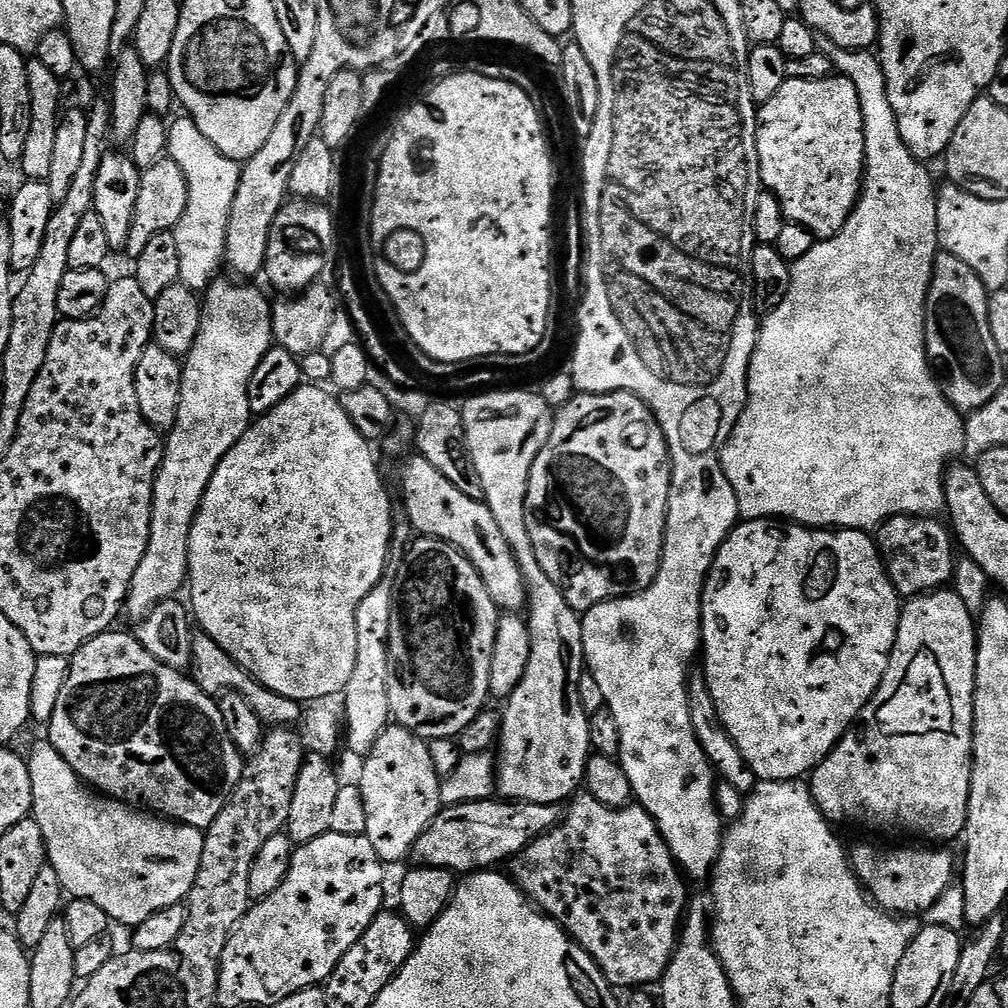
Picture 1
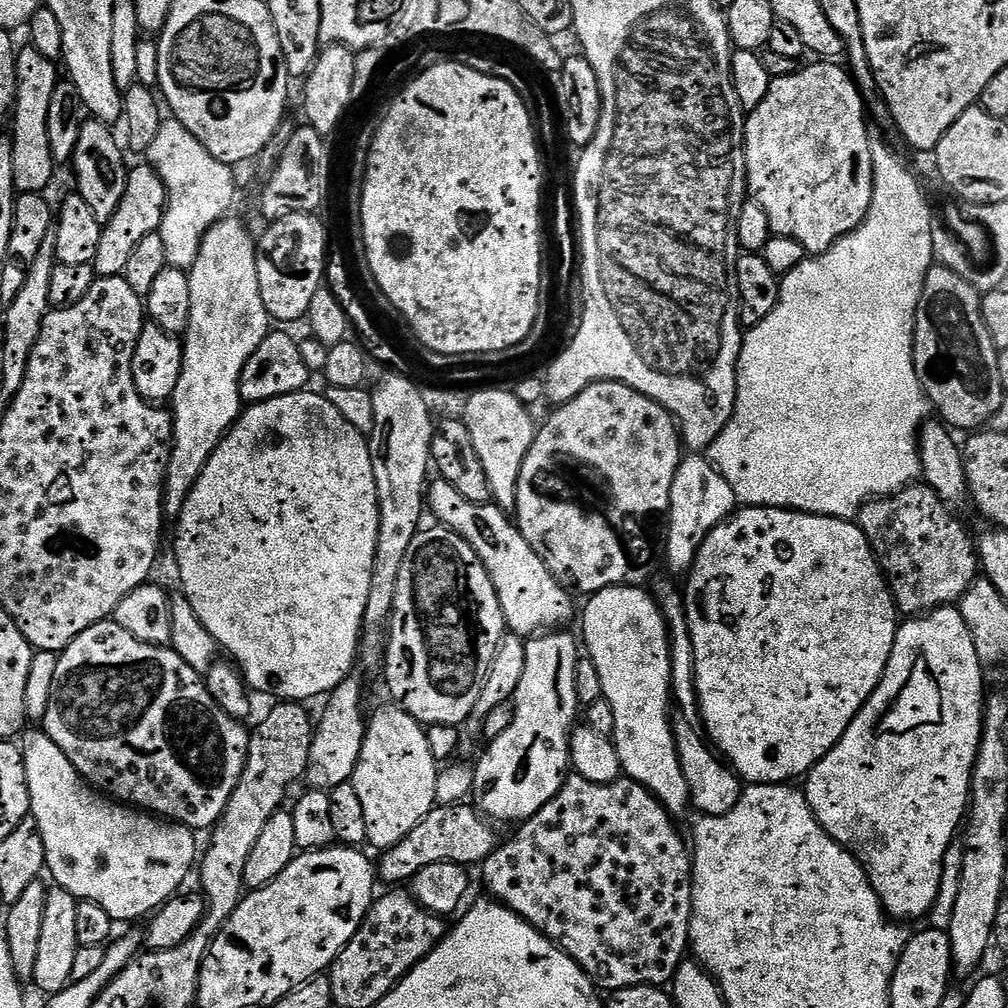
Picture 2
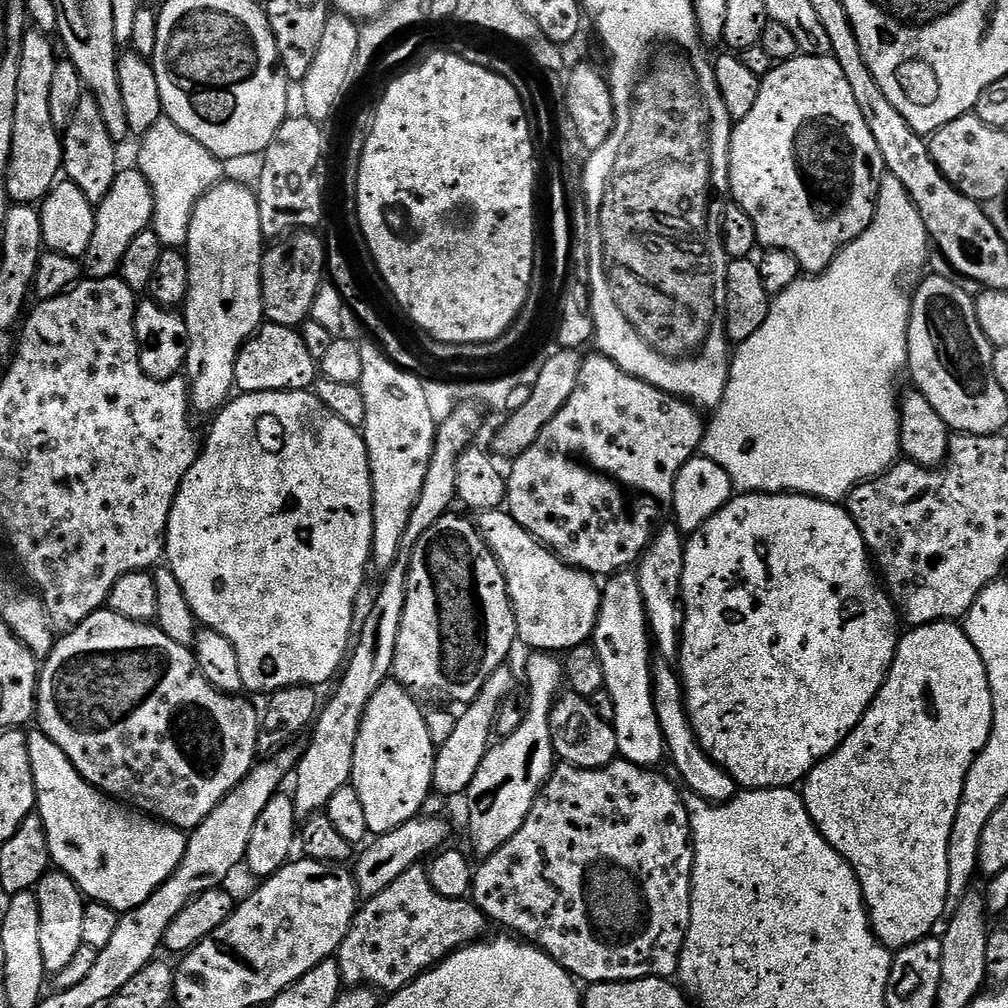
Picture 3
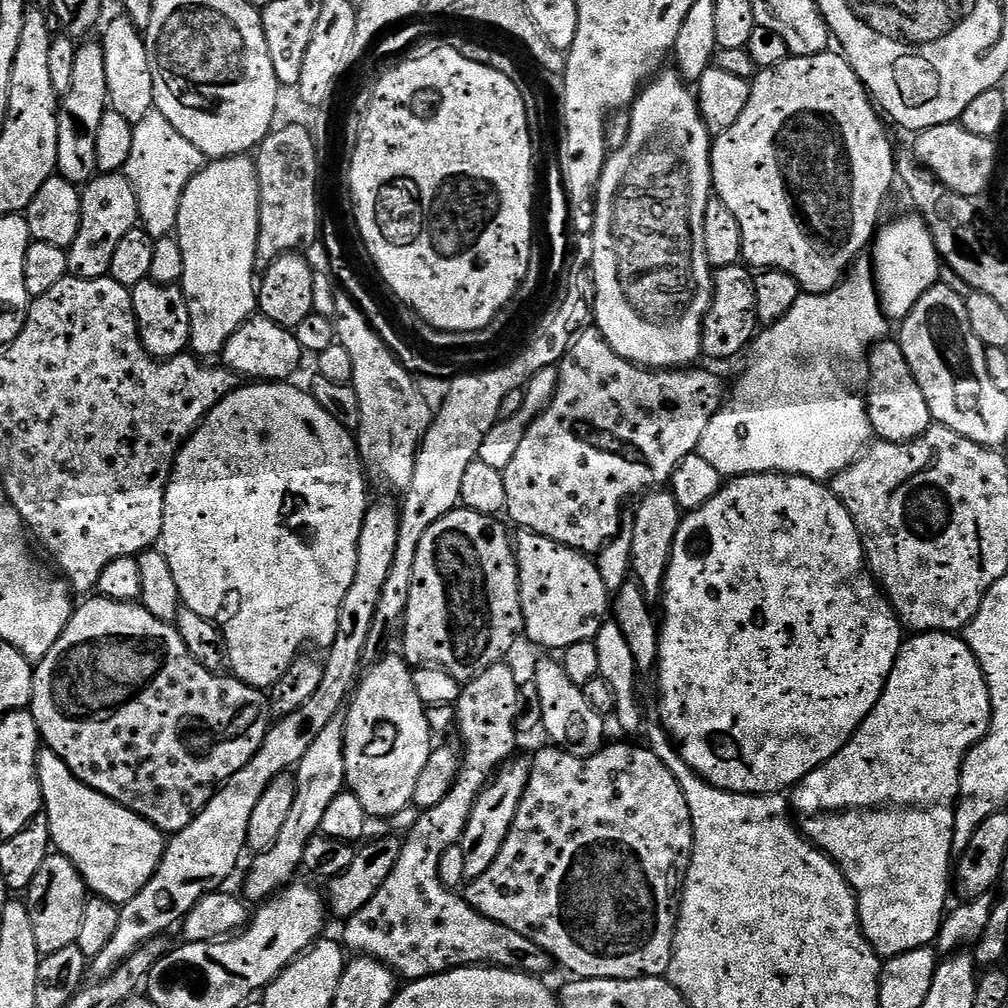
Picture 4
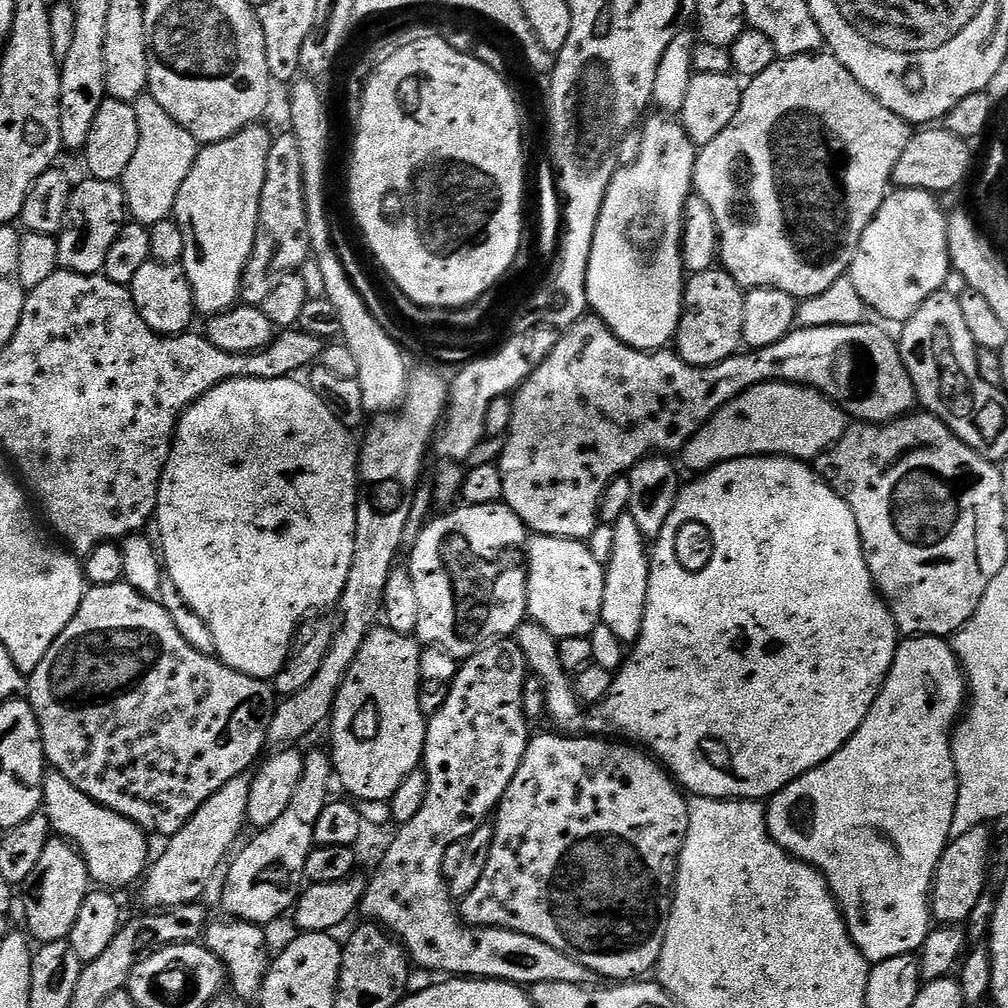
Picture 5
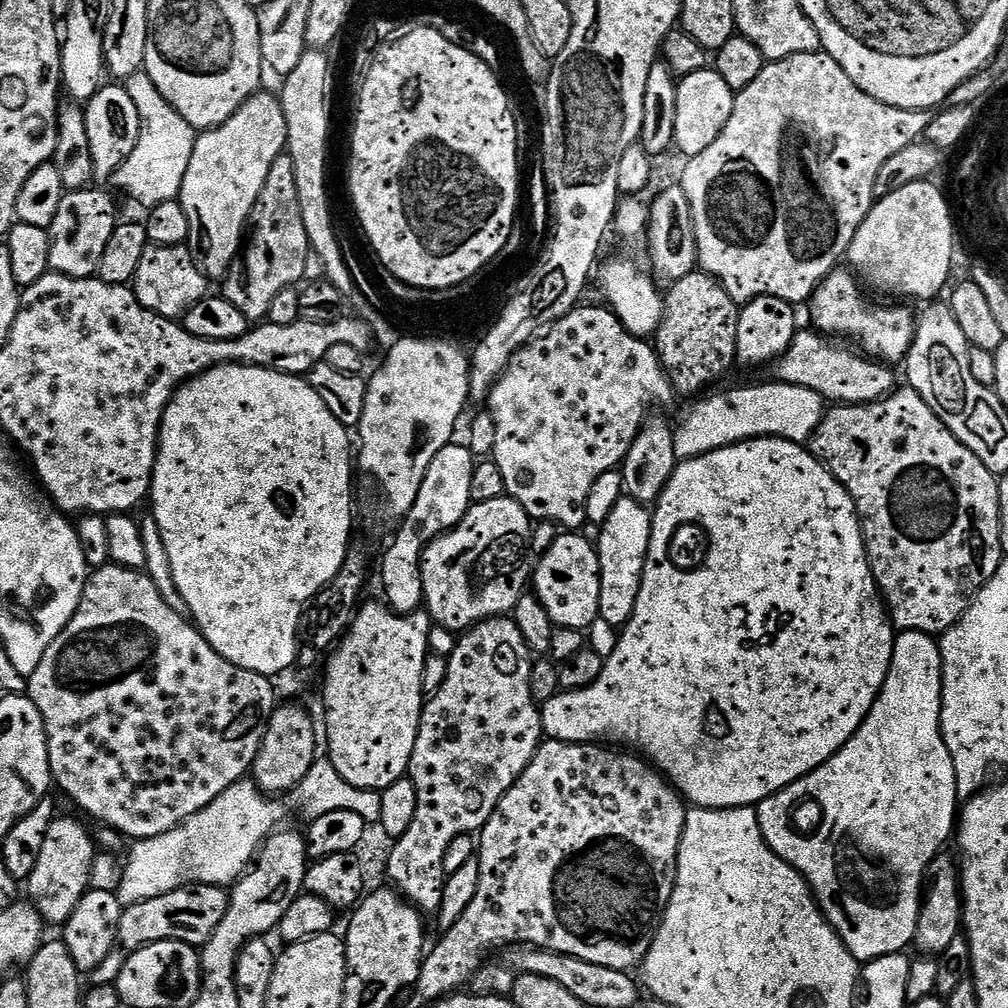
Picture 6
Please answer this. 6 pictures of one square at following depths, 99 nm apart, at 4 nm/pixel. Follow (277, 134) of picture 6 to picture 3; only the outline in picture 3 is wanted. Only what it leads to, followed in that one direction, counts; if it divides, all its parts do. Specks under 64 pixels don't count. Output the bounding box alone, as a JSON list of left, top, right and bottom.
[182,179,266,414]

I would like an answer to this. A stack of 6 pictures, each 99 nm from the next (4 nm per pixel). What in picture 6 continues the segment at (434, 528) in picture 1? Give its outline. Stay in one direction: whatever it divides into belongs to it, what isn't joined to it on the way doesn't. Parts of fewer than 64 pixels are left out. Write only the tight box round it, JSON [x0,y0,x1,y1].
[534,534,599,630]

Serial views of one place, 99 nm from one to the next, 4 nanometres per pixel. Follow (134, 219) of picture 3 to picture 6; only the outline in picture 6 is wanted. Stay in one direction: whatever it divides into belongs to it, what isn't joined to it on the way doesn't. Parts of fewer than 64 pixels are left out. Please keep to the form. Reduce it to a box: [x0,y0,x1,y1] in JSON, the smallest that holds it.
[47,186,117,280]

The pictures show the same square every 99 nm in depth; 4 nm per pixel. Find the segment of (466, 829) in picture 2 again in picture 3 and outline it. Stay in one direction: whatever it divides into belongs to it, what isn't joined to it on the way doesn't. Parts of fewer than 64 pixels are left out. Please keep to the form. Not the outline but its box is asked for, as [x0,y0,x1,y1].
[354,815,449,898]

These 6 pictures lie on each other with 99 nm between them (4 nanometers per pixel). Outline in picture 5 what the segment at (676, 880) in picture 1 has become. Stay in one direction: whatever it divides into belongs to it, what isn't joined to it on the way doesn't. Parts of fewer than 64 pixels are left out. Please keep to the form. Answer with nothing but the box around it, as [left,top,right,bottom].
[459,732,690,982]

